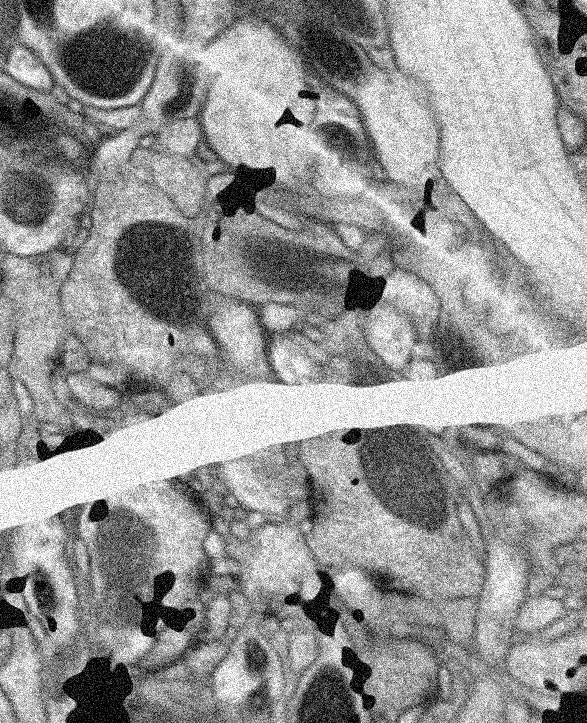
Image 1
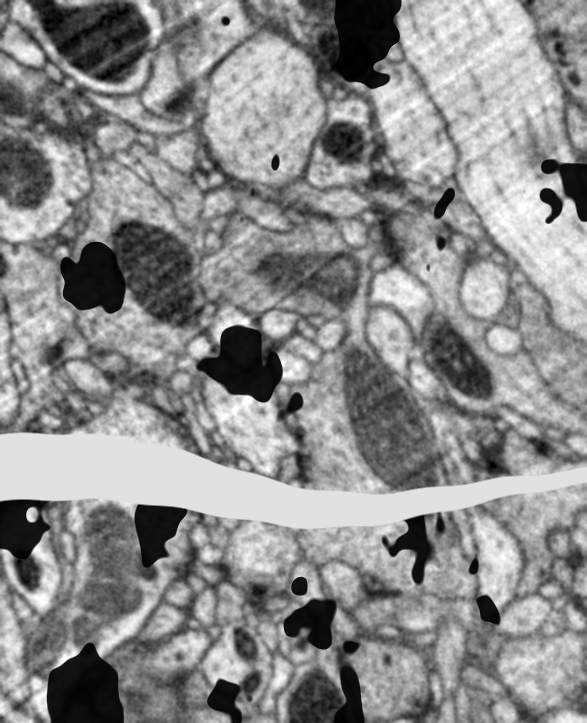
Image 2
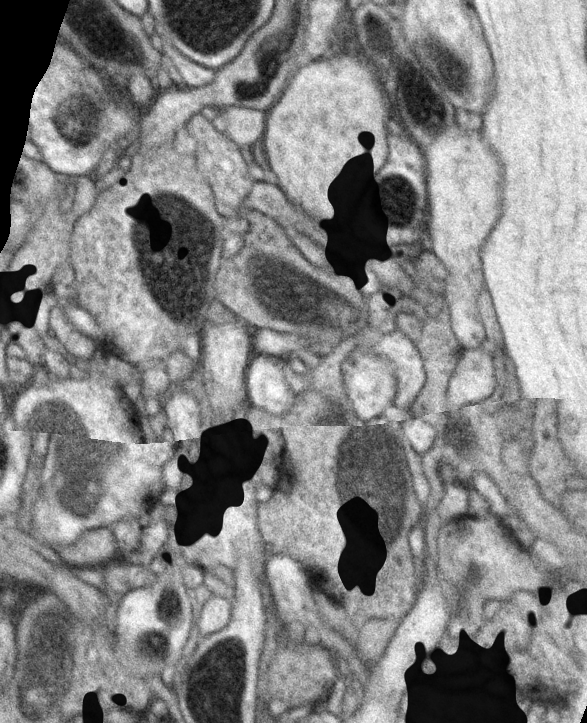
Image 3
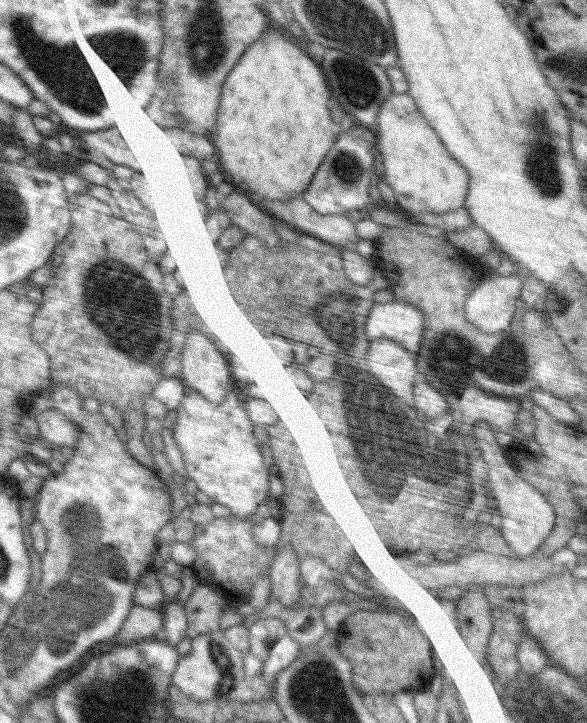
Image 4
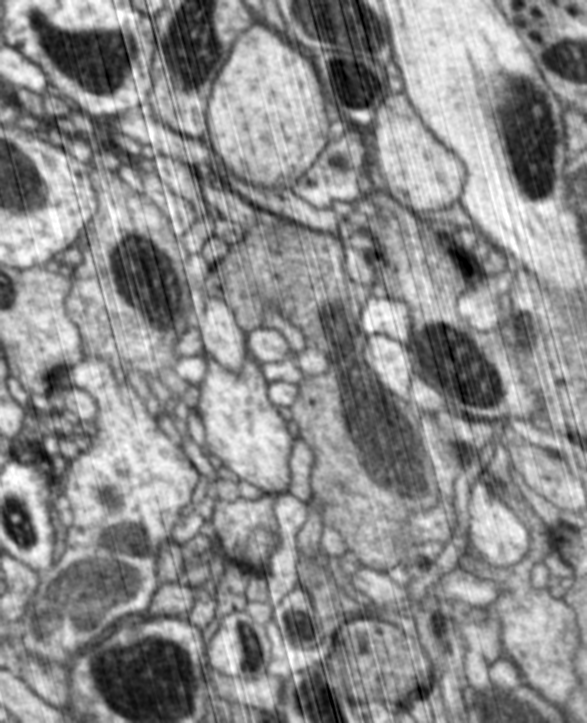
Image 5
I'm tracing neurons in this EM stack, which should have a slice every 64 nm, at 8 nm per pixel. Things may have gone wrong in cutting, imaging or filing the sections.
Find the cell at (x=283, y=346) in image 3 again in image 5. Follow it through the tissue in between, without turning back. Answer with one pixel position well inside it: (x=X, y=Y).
(x=267, y=346)

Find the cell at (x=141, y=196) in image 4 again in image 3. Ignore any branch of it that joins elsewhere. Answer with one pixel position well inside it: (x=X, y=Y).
(x=246, y=126)

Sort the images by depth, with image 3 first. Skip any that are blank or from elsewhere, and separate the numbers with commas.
3, 1, 2, 4, 5

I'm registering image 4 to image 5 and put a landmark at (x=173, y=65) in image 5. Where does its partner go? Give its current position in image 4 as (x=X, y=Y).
(x=181, y=67)

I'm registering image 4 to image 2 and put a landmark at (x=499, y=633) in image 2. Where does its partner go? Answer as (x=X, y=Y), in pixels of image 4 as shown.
(x=525, y=585)

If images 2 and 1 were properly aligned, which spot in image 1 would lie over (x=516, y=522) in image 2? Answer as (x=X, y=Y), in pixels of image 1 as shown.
(x=527, y=535)

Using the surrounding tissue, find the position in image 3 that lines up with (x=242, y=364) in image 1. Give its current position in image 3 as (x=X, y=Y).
(x=218, y=374)

